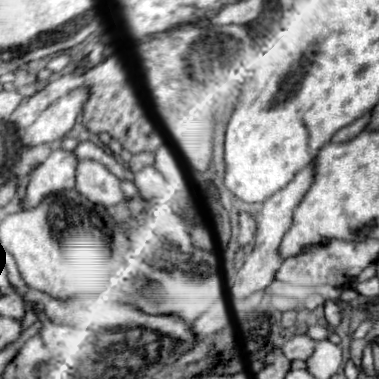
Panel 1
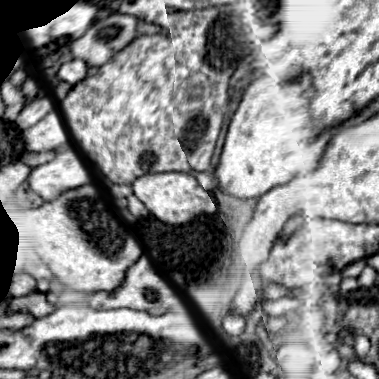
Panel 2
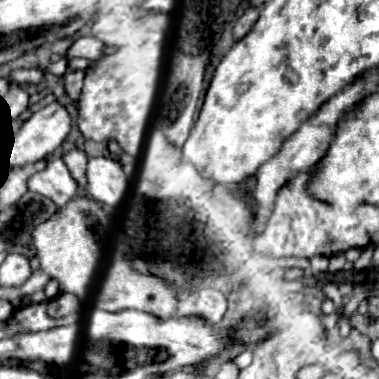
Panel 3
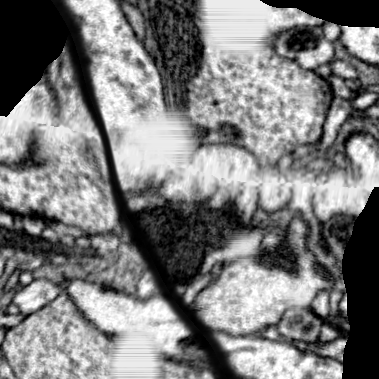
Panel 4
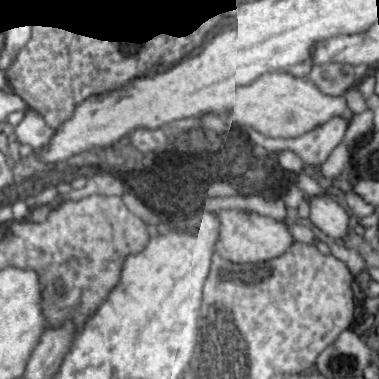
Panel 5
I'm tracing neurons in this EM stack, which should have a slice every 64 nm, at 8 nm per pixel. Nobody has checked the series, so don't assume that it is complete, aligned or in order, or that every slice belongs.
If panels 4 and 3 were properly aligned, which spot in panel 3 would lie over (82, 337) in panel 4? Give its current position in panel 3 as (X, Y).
(266, 368)

